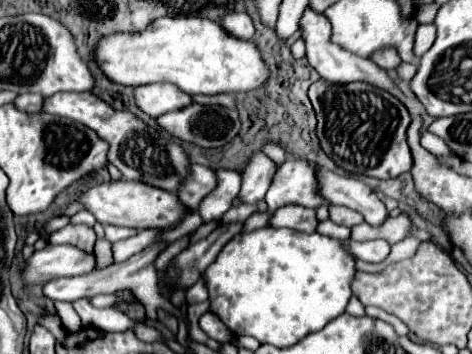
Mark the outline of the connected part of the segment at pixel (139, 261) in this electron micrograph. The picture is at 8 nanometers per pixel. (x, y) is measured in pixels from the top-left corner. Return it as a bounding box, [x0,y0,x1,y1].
[43,244,171,316]

